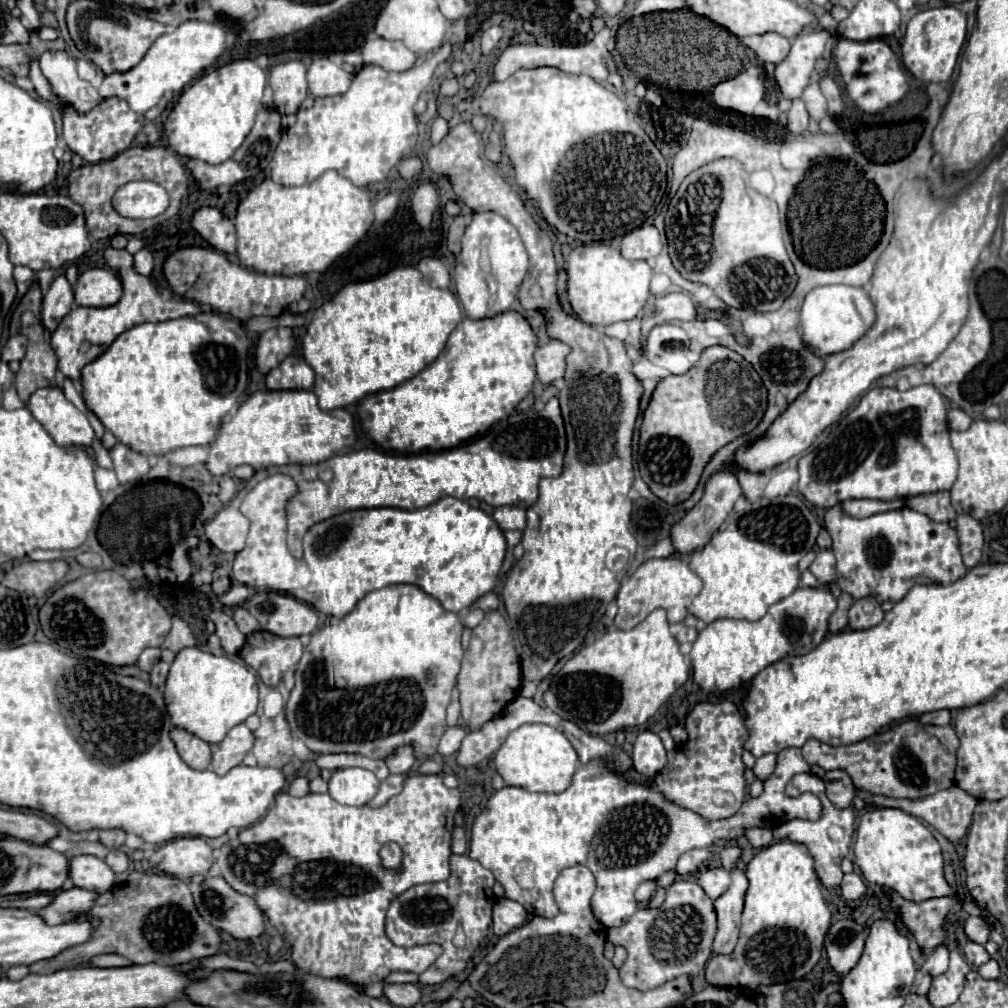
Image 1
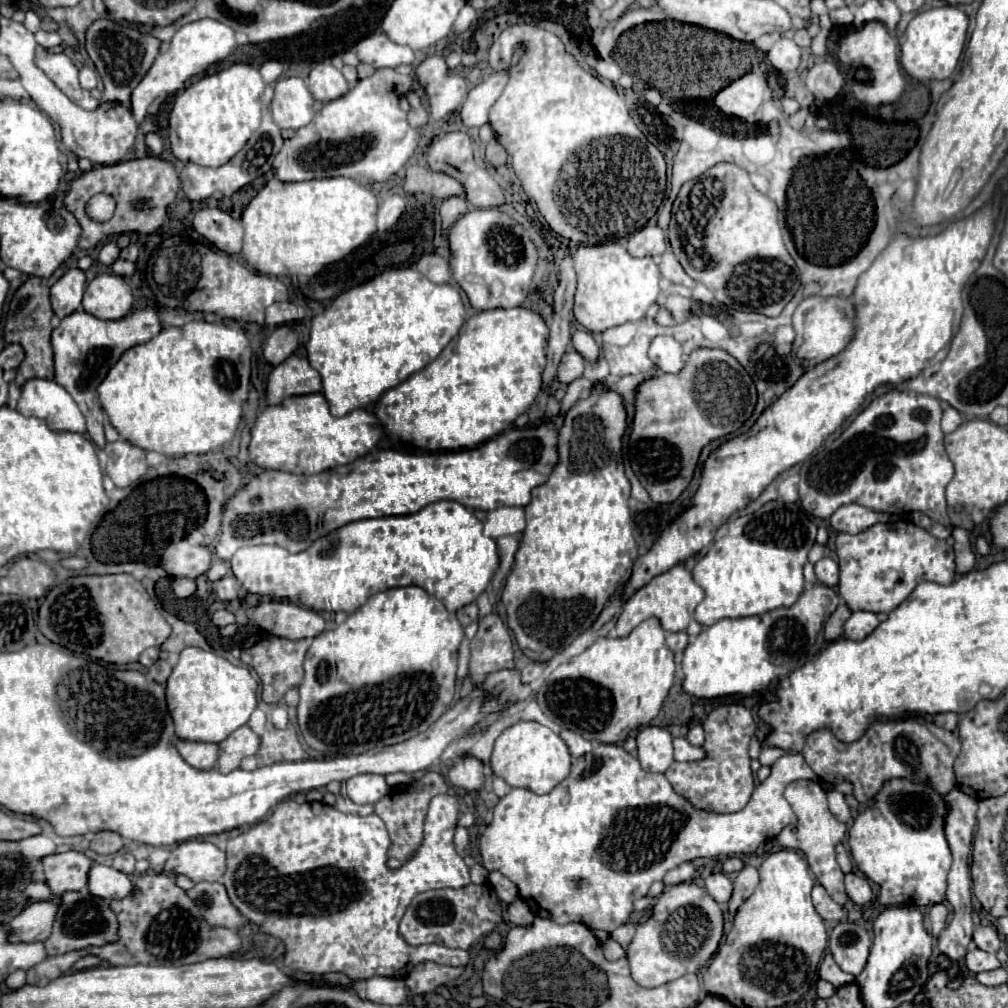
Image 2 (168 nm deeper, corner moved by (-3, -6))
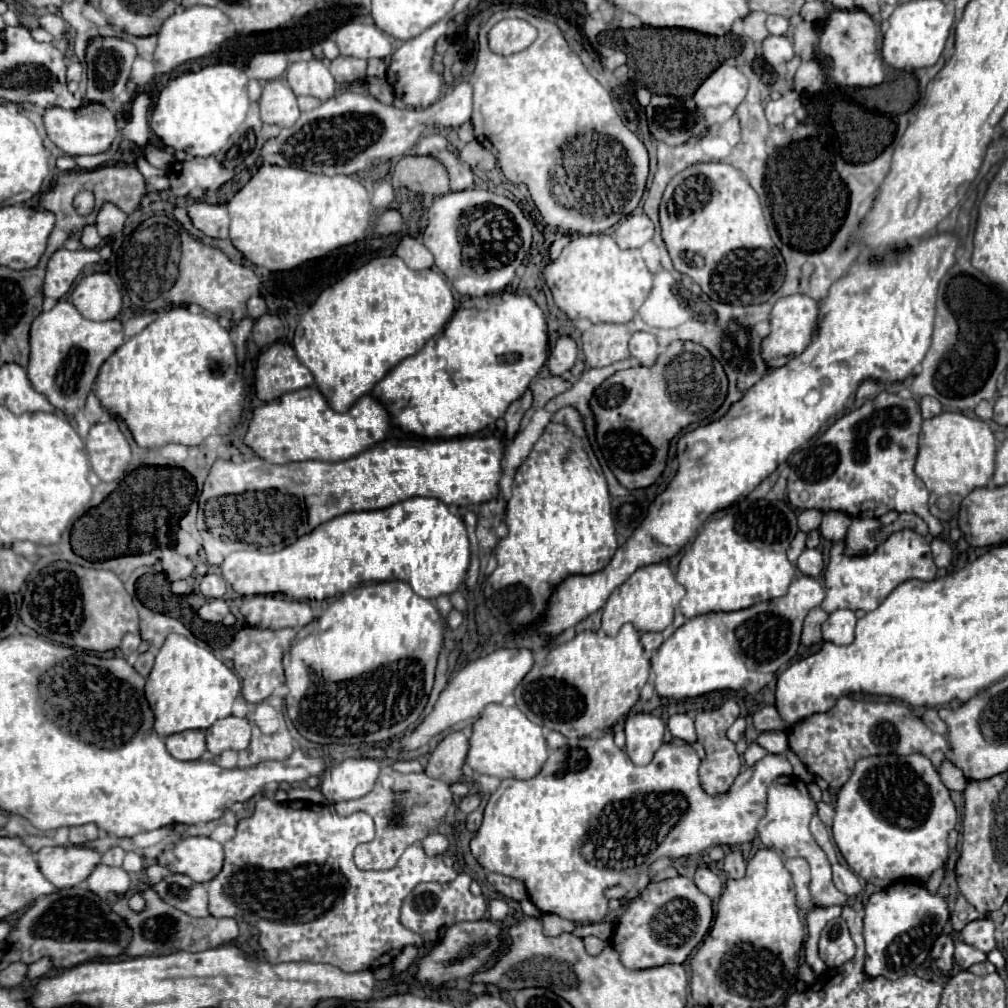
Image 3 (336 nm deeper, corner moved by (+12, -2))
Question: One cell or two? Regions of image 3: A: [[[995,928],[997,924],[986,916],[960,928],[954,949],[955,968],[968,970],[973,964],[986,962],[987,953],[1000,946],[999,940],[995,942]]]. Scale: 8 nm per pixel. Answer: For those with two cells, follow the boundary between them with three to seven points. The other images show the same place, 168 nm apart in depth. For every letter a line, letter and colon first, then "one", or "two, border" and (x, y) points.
A: two, border (957, 939), (980, 949), (986, 955)

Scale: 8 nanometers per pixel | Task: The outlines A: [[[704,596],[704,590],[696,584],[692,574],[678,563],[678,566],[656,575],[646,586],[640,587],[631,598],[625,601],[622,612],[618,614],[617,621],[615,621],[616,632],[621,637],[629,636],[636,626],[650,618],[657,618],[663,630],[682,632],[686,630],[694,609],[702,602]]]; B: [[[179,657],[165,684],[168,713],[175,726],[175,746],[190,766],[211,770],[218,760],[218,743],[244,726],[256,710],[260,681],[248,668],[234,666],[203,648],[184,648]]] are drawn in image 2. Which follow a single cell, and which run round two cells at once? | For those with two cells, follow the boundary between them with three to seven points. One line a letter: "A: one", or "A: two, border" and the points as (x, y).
A: one
B: two, border (176, 738), (215, 742), (217, 744)

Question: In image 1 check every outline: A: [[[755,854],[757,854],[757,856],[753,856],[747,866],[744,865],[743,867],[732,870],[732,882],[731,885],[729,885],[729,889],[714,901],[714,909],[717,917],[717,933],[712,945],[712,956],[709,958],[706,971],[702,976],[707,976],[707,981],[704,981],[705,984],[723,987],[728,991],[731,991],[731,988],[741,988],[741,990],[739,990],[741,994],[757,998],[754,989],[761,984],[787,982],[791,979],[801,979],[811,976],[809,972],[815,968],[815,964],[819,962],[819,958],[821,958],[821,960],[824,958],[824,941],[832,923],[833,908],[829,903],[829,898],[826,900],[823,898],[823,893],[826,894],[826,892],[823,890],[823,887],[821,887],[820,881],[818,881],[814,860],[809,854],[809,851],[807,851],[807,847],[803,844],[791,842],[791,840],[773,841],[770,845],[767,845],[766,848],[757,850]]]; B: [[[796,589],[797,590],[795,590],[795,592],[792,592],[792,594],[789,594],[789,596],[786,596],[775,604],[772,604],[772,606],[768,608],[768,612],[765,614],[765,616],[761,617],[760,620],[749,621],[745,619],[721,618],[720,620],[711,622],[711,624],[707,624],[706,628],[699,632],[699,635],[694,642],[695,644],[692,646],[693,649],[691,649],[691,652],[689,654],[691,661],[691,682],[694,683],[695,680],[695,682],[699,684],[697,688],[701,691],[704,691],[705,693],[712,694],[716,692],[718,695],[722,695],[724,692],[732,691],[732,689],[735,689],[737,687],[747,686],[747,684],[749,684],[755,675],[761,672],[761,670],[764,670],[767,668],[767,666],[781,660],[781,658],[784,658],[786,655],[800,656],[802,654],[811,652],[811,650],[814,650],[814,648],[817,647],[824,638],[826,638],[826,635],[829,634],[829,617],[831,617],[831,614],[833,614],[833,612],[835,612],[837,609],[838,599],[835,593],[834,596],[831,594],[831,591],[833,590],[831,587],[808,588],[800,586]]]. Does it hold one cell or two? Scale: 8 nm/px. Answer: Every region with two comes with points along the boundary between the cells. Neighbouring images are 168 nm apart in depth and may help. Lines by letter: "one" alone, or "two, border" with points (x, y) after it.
A: two, border (743, 867), (747, 887), (743, 898), (737, 941), (731, 952), (712, 955)
B: one

